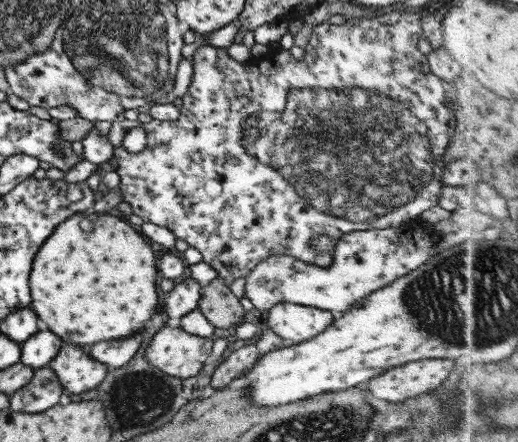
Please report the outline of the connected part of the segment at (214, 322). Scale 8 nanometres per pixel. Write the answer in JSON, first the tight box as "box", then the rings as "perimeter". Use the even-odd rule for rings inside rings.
{"box":[196,277,248,331],"perimeter":[[[216,277],[201,288],[196,310],[201,311],[201,315],[211,326],[228,331],[248,316],[229,287]]]}

